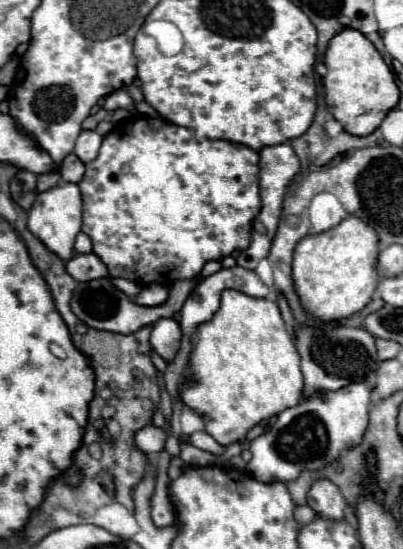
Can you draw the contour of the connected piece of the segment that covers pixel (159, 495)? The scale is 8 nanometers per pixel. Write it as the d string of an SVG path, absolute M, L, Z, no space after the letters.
M166 450L160 452L160 456L156 458L156 492L152 496L152 520L158 528L166 528L176 520L176 512L174 506L168 498L168 470L170 466L170 456Z

